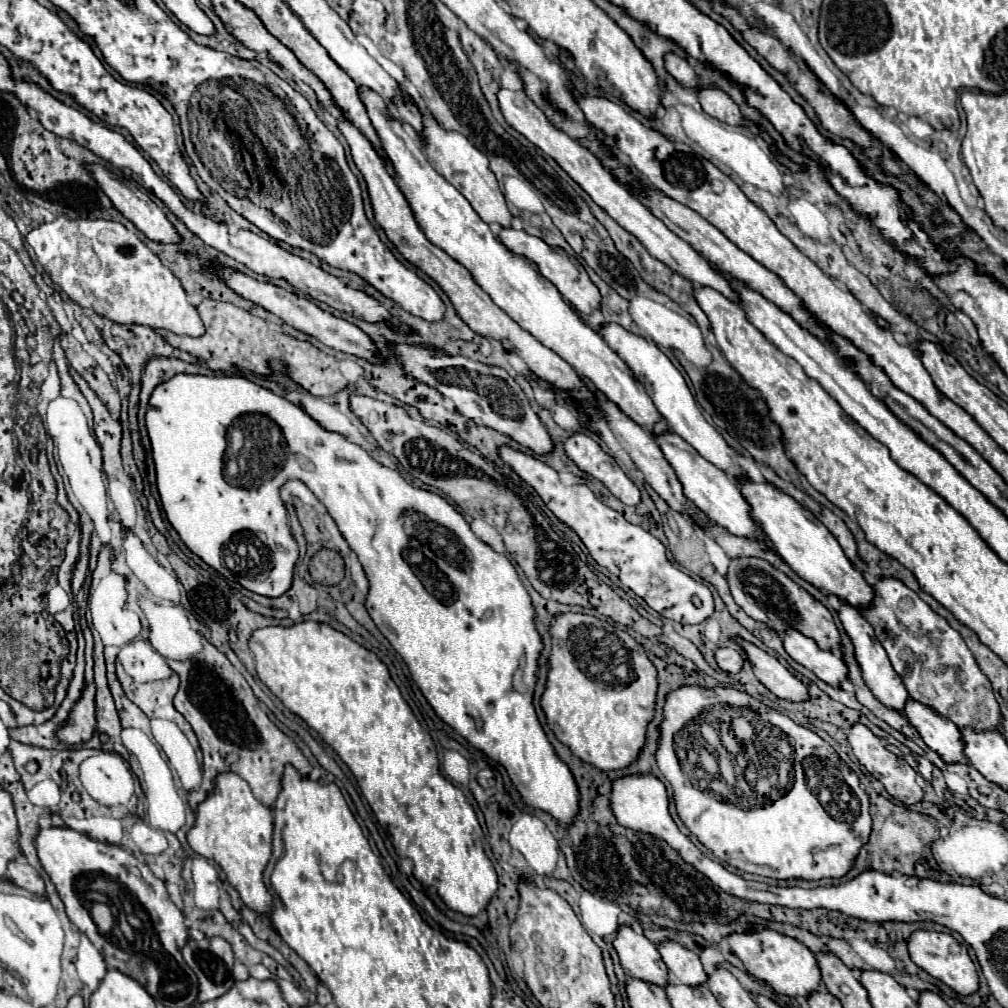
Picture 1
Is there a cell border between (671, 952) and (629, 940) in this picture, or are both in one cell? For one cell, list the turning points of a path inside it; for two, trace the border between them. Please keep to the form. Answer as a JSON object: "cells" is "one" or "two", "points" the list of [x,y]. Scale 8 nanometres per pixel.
{"cells":"two","points":[[657,945],[658,951],[660,952],[660,955],[662,956],[662,959],[664,960],[666,967],[668,968],[671,982]]}

